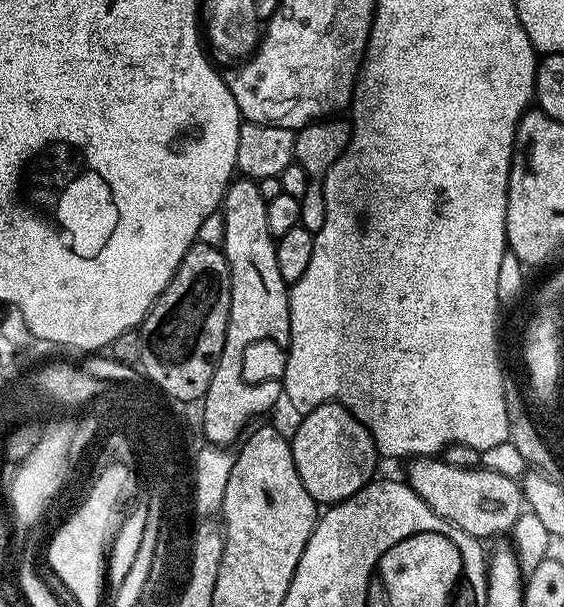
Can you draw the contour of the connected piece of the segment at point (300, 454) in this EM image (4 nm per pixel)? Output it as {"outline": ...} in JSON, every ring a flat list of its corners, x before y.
{"outline":[[326,402,318,405,313,411,307,412,304,419,296,427,296,432,291,432,290,442,294,453,294,469,298,469,298,477,302,477,302,485,306,485,306,493,320,505,341,503,354,493,358,493,367,483,373,482,376,471,378,452,372,434,360,424,347,407,339,403]]}

